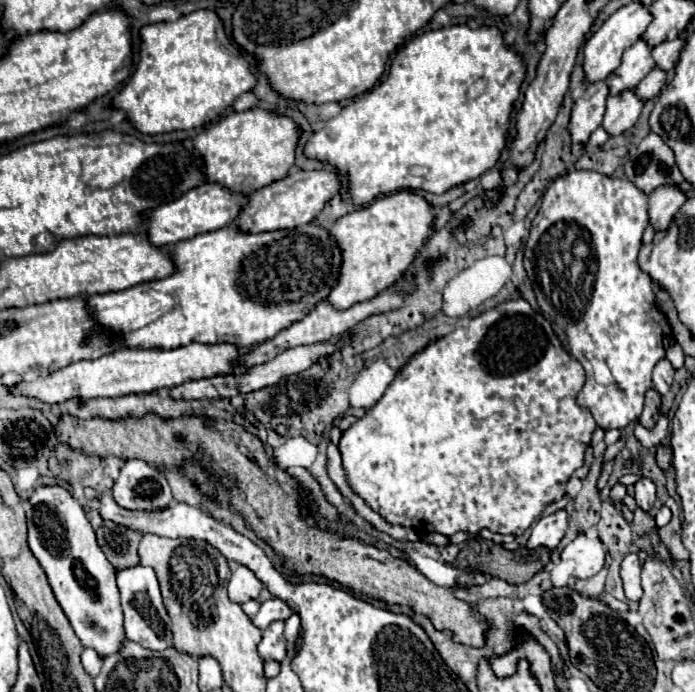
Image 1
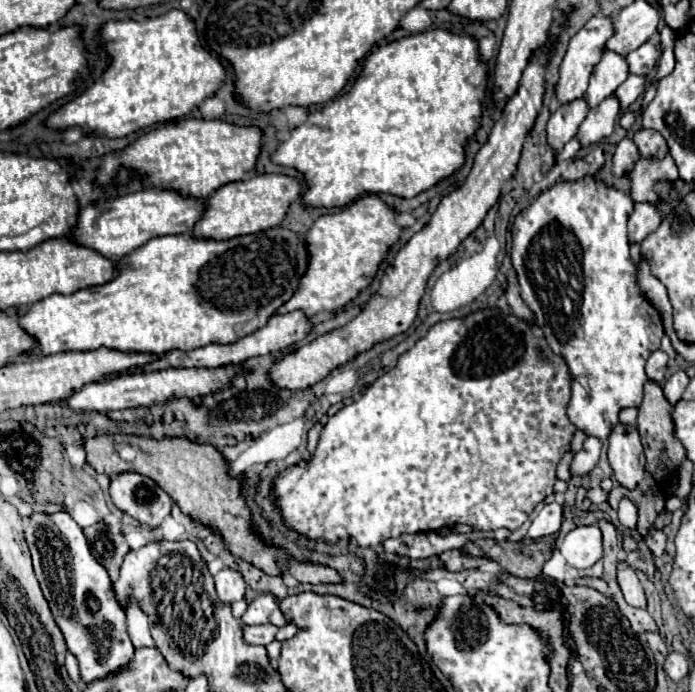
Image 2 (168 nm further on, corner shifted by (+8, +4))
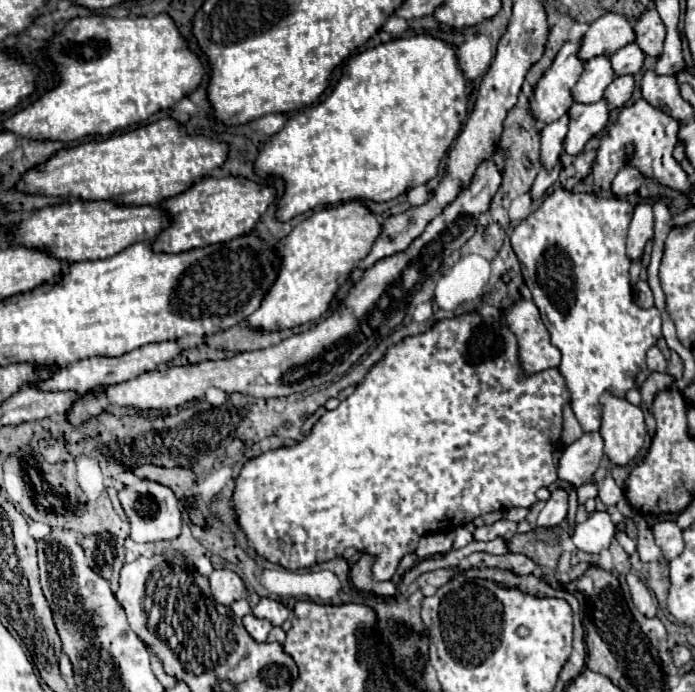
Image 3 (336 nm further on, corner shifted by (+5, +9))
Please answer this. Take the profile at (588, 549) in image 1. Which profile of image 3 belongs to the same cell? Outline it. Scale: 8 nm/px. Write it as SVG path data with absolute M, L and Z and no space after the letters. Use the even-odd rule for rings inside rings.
M594 511L590 513L586 523L576 525L574 531L574 545L586 553L600 553L602 549L608 549L614 539L614 521L606 511Z

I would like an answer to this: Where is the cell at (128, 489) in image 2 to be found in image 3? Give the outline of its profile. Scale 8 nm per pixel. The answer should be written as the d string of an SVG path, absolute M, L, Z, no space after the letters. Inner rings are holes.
M142 479L130 487L124 487L118 497L120 497L120 503L122 503L126 515L130 517L130 525L132 525L130 537L136 543L162 541L162 539L170 541L170 539L176 539L180 535L182 517L180 517L178 499L168 487L154 483L154 481L148 481L148 479Z

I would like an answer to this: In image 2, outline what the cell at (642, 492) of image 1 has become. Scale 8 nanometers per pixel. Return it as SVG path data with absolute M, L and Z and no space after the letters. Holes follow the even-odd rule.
M617 424L609 434L609 464L621 486L637 486L645 474L645 454L637 428Z

